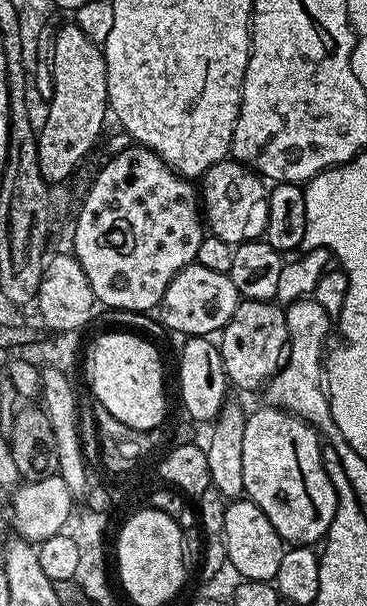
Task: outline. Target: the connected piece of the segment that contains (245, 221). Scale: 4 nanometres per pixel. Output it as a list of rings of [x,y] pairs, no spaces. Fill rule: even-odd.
[[[225,158],[205,171],[202,184],[204,186],[200,188],[200,196],[204,216],[213,237],[233,246],[263,237],[267,224],[266,199],[269,198],[270,190],[261,175],[255,174],[241,162]]]

